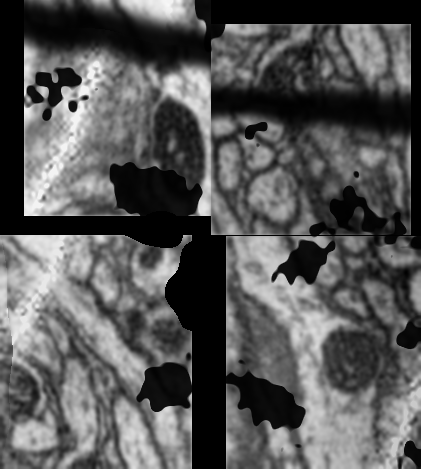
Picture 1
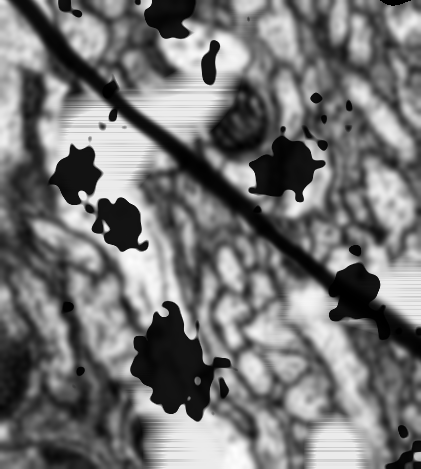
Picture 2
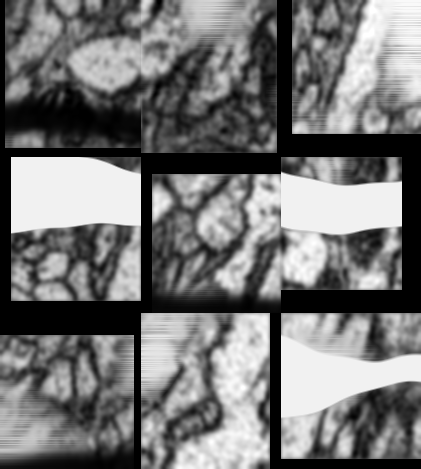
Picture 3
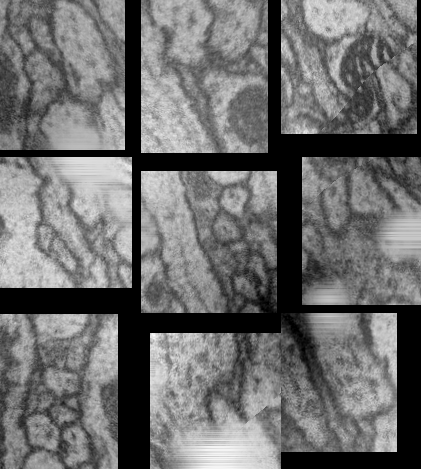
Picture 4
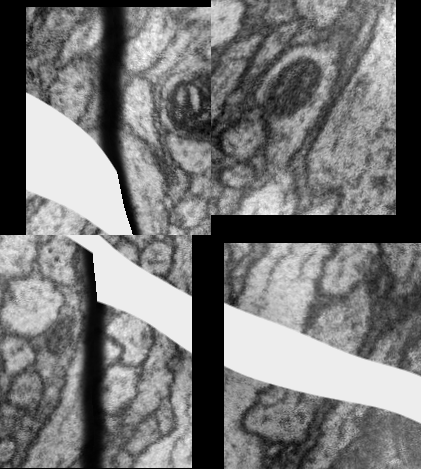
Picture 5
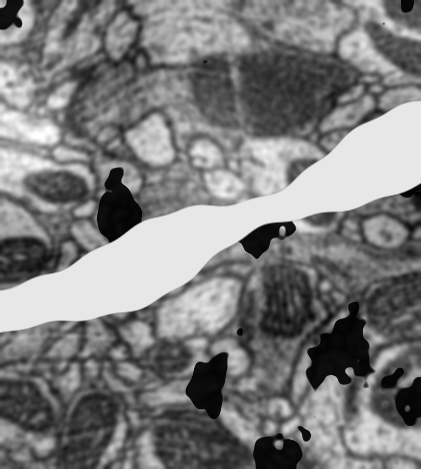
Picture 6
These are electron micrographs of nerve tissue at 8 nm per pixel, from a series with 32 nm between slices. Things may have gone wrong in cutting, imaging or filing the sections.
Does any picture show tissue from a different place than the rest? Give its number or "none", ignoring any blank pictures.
6

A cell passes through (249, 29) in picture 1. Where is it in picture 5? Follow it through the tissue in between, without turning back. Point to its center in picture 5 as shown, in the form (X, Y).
(202, 158)

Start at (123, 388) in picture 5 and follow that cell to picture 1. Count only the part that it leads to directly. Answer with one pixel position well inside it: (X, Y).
(229, 163)

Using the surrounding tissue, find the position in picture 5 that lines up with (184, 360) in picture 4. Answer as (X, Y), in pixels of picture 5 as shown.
(374, 146)

